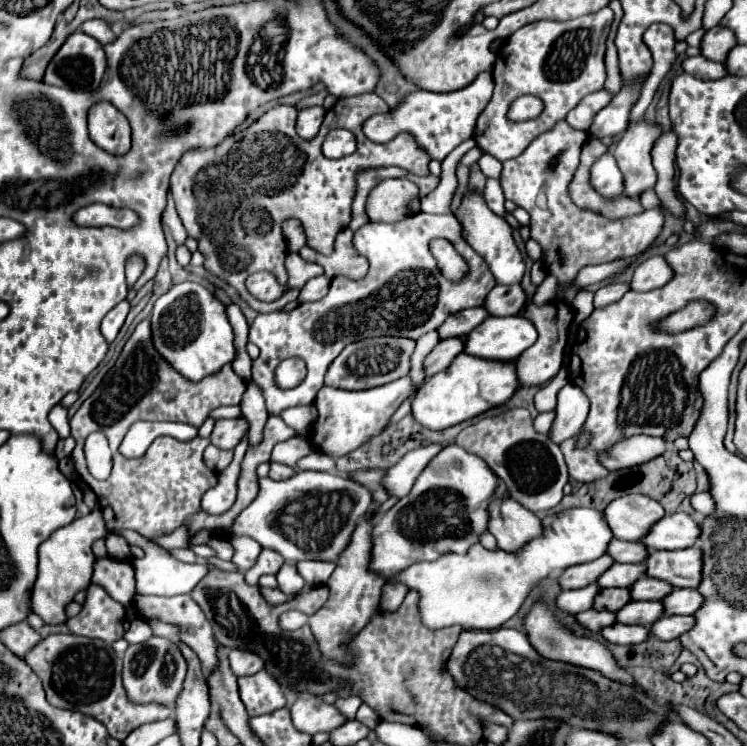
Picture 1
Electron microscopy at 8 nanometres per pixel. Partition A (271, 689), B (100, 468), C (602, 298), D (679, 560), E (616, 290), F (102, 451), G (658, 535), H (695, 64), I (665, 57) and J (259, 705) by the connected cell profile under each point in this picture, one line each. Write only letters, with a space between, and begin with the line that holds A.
A J
B F
C E
D
G
H
I

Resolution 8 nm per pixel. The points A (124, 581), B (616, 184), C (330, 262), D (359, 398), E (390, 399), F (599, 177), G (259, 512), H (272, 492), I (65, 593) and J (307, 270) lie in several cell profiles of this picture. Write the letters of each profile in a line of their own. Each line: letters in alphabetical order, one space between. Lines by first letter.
A
B F
C
D E
G H
I
J

